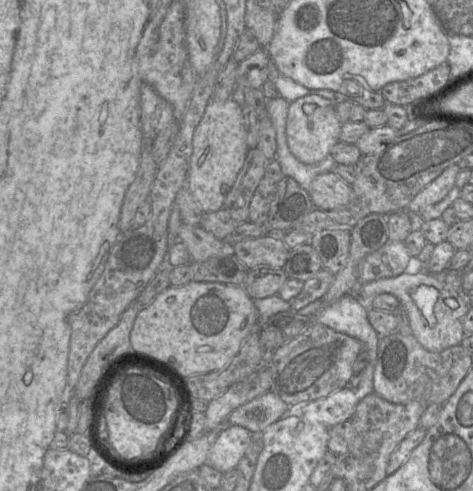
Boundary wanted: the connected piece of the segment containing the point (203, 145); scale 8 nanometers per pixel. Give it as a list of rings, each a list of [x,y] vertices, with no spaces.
[[[231,98],[225,101],[211,99],[194,131],[192,146],[186,187],[204,213],[216,212],[223,207],[225,196],[232,188],[249,151],[242,107]]]

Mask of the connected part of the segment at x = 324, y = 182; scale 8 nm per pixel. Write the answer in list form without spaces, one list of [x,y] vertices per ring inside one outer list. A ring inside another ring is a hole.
[[[329,171],[315,176],[308,193],[315,208],[335,210],[349,203],[352,192],[351,185]]]

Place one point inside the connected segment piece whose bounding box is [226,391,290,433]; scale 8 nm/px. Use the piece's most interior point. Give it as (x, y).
(256, 415)

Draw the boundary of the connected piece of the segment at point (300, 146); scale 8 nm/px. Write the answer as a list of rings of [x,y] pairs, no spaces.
[[[316,94],[298,98],[290,103],[287,116],[286,135],[290,152],[304,164],[322,161],[339,142],[341,124],[333,101]]]

